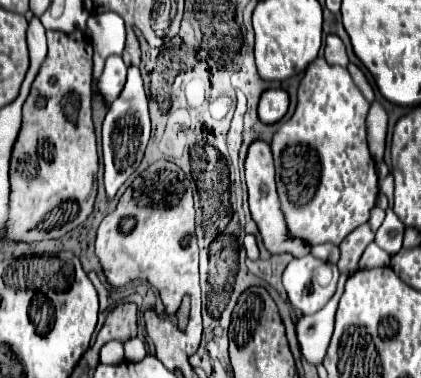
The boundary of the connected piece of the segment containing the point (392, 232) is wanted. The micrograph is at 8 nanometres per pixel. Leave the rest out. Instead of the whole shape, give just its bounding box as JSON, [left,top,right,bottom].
[375,208,403,254]

